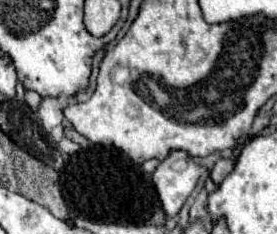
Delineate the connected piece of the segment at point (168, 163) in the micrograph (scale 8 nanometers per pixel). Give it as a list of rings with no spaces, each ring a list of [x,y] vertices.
[[[171,150],[171,154],[159,162],[153,172],[153,184],[165,214],[175,216],[181,210],[187,196],[197,186],[201,174],[205,174],[205,168],[183,150]]]

